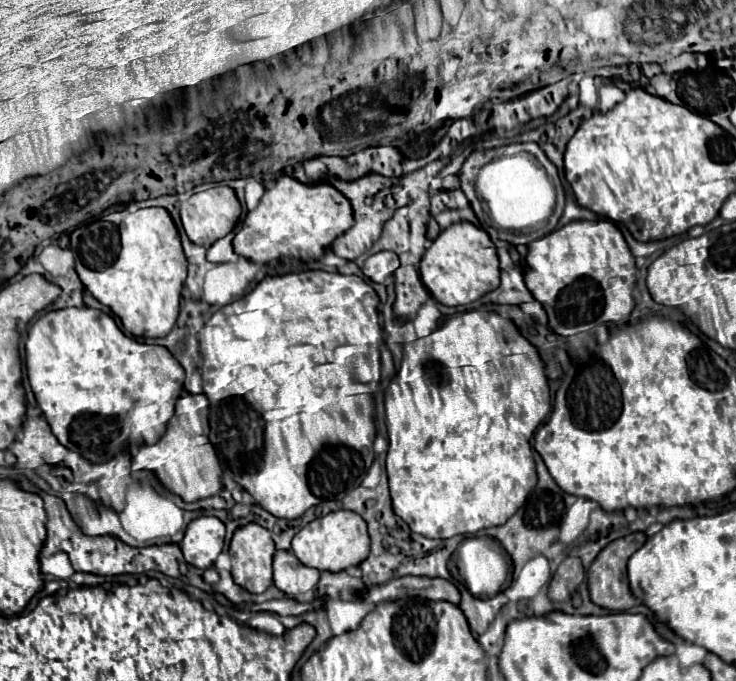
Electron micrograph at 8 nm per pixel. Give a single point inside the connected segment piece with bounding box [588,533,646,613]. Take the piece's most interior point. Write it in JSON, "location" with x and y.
{"location":[607,583]}

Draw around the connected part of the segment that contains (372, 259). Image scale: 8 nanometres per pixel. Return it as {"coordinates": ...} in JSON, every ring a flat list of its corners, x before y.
{"coordinates":[[380,251,366,259,362,273,374,283,384,283,384,279,390,277,398,269,398,265,400,265,400,261,394,251]]}

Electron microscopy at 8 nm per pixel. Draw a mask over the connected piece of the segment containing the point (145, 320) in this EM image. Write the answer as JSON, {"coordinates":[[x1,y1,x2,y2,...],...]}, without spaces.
{"coordinates":[[150,207,150,209,136,209,134,213,130,211,118,211,118,213,104,213,102,217,86,223,86,225,80,225,72,231,70,235,70,249,74,253,74,259,76,259,76,271,80,275,80,281,84,283,84,287,106,307,110,307,110,311,120,319,120,323,124,325,124,329,128,333,132,333,134,337,142,337,142,339,158,339,158,337,166,337,174,323,176,323,176,317,178,317,178,307,180,307,180,293,182,293,182,285,184,285,184,279,186,279,186,257,184,257,184,251,182,251,182,245,180,245,180,235,176,231,176,225,172,221,172,217,168,215,166,209,162,207]]}

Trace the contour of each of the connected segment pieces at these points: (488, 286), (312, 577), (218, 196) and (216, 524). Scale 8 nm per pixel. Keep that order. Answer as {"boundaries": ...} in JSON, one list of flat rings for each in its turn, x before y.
{"boundaries":[[[454,223,444,229,420,261,420,279,430,295,448,307,468,305,500,285,500,263,488,233,472,223]],[[292,551,274,553,274,585,288,597,312,591,318,585,318,579,320,573,302,565]],[[214,187,214,189,194,193,190,199,186,199,180,205,180,219,182,219,188,239,196,245,206,247,206,249,234,229,240,213,242,213,240,203,236,199,234,189,230,189,230,187]],[[218,517,194,519,188,525,186,535,180,543,186,563,198,569,212,567,216,557,224,549,224,535,226,535,226,527]]]}

